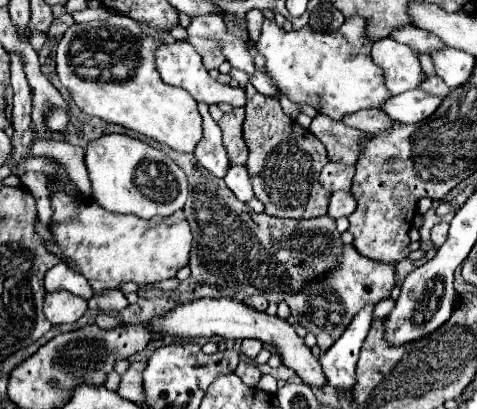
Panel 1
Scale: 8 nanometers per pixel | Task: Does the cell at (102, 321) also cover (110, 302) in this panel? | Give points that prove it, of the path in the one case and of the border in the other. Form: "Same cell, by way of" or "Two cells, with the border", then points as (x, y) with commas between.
Two cells, with the border (99, 312), (117, 314)

